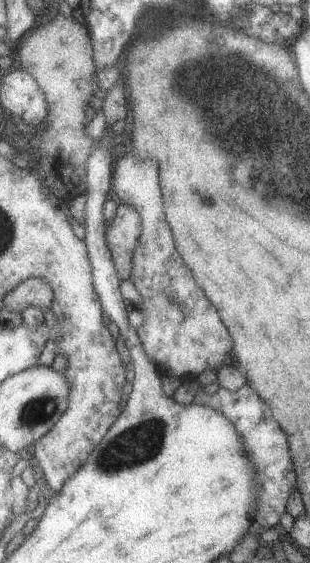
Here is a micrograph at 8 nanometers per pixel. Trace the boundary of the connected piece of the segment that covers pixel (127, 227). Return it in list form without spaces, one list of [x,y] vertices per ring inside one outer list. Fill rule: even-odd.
[[[121,204],[115,220],[106,228],[107,243],[121,278],[130,281],[133,276],[133,254],[144,232],[141,214],[129,204]]]

